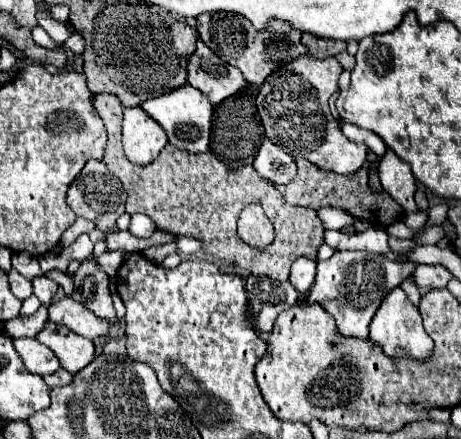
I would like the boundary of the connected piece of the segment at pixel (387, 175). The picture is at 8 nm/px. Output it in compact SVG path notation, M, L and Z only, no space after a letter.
M391 149L379 159L379 181L383 189L405 209L417 211L417 205L413 201L415 195L415 177L411 173L411 167L407 161L399 159Z

